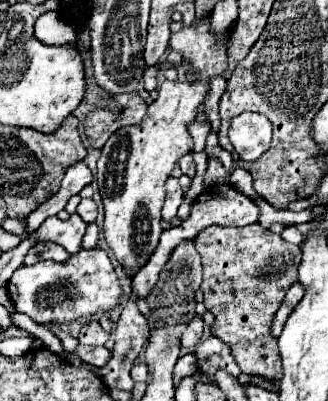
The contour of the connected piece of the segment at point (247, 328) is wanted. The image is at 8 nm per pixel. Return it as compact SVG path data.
M254 223L246 227L212 225L194 239L194 247L202 257L204 279L200 291L204 293L204 305L214 315L212 335L230 347L234 361L244 373L280 381L282 363L270 325L278 305L282 305L286 289L298 283L298 261L302 261L300 245L286 243L280 235Z

